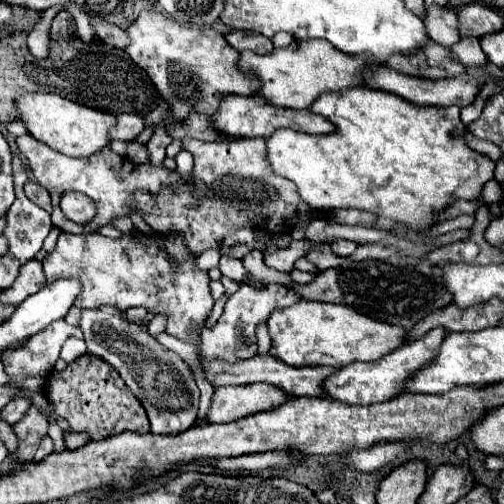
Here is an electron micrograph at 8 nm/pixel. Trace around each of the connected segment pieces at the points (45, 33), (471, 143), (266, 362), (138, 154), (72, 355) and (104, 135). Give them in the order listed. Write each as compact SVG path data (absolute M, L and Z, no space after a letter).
M55 5L43 12L41 21L29 32L27 46L37 59L46 58L49 54L51 22L63 10L62 5Z
M468 130L464 133L466 144L474 151L488 156L492 161L497 162L503 155L500 148L491 141L474 137Z
M266 355L266 357L252 357L248 361L240 361L234 365L228 365L224 361L212 361L212 363L202 363L208 381L214 387L220 385L248 385L248 383L272 383L280 389L284 389L286 393L298 397L298 395L310 395L310 397L326 397L326 393L322 391L322 383L334 375L334 367L290 367L286 363L280 363L280 359Z
M138 141L128 143L128 157L130 157L134 163L148 163L146 145L142 145L142 143L138 143Z
M70 337L64 345L62 345L62 355L60 359L64 359L66 363L70 363L72 359L76 359L86 353L86 344L82 339L76 339L76 337Z
M26 93L16 101L16 109L20 111L20 119L26 123L32 137L46 143L54 151L66 153L68 157L90 157L98 153L98 149L110 143L108 129L116 123L114 115L90 107L80 107L78 103L68 101L56 93Z

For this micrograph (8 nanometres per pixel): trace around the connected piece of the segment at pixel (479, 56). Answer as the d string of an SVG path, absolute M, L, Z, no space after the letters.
M466 37L454 43L450 47L450 55L454 55L454 59L464 67L484 67L488 63L488 57L480 49L480 41L476 37Z

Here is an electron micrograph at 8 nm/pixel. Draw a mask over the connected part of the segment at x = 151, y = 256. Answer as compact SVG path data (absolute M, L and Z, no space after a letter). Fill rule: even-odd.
M60 233L56 249L44 259L46 281L76 277L84 289L76 299L76 307L96 309L100 305L112 305L120 311L130 307L146 307L154 313L166 313L166 333L196 343L198 327L206 321L212 311L210 279L204 271L194 265L194 257L186 249L180 237L160 237L160 241L146 239L144 235L122 235L120 239L102 239L100 233ZM168 255L178 259L176 271L168 263Z

